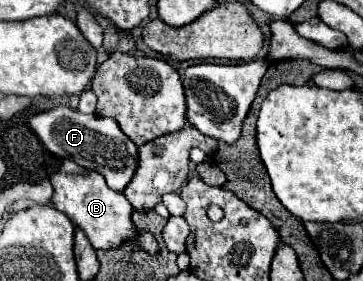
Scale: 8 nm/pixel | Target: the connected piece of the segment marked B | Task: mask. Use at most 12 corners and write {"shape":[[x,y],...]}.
{"shape":[[67,159],[51,203],[95,249],[157,239],[133,225],[131,203],[99,173]]}

